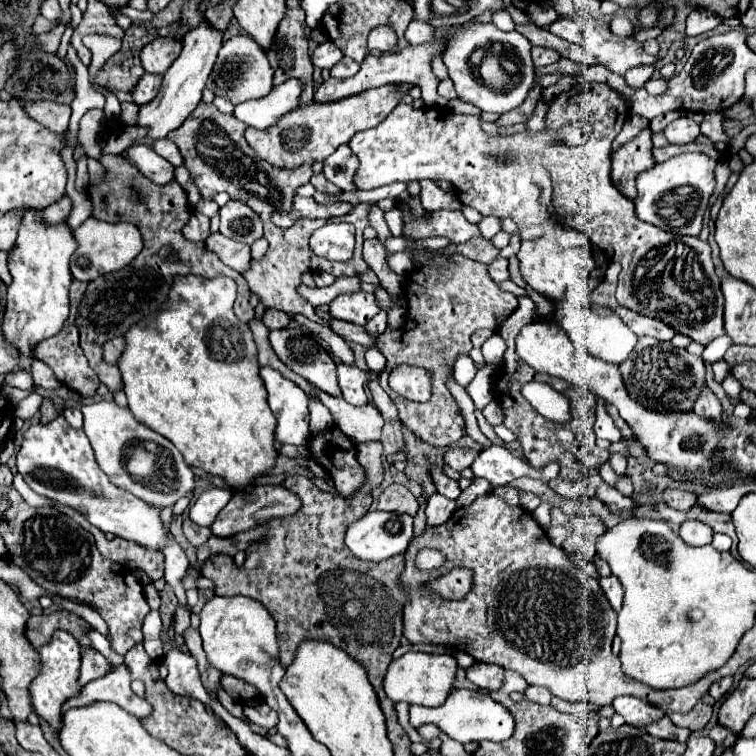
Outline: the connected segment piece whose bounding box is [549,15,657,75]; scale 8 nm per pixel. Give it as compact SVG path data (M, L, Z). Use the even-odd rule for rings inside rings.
M573 15L573 17L565 17L565 19L557 19L551 27L549 27L551 33L555 33L557 37L561 39L567 39L571 43L577 43L581 47L585 47L587 51L591 51L593 59L611 69L613 73L625 73L627 69L631 67L637 67L637 65L655 65L657 63L657 57L653 55L647 55L643 51L643 45L639 41L635 41L633 37L619 37L619 35L613 35L609 25L601 19L587 19L587 17L581 17L581 15Z

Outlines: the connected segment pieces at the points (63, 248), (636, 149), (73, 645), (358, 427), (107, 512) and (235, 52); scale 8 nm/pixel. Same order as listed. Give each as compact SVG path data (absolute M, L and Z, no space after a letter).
M27 211L21 217L17 241L9 251L9 271L13 283L7 289L7 311L3 321L3 333L21 355L31 357L31 347L37 341L57 335L69 315L69 285L73 281L69 259L77 249L73 229L67 221L49 225L43 221L41 211Z
M645 129L637 139L633 139L627 145L623 145L613 155L611 181L629 199L637 197L637 187L635 187L637 175L655 165L653 157L649 155L651 147L653 147L651 129Z
M55 633L53 641L45 647L39 647L39 655L43 661L41 675L31 685L31 699L35 713L45 719L53 731L59 735L61 723L63 723L63 705L81 693L79 685L79 667L81 667L81 647L77 645L75 637L69 637L69 633Z
M319 389L317 393L321 403L331 411L333 425L339 427L339 431L345 433L355 445L381 437L383 417L373 405L367 403L363 407L353 407L341 397L331 397Z
M59 413L51 423L31 425L23 433L23 443L17 453L17 471L35 493L73 507L93 527L105 533L135 541L151 551L161 551L167 543L169 531L161 521L161 509L113 485L99 469L85 433L81 429L73 429L65 421L63 413Z
M237 35L221 47L217 63L209 75L207 87L215 95L229 97L233 101L233 105L251 101L251 99L261 99L261 97L269 95L273 89L273 69L269 67L267 55L259 49L259 45L249 35Z

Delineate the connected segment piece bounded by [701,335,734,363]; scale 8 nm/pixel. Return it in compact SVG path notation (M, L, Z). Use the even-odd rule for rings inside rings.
M726 335L713 340L711 345L704 348L701 357L709 363L723 359L725 352L733 345L733 341Z

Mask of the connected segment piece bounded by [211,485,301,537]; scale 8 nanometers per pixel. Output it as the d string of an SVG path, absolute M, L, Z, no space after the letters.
M261 485L255 487L249 495L245 493L235 493L231 501L219 511L215 523L211 525L211 533L215 537L231 537L241 531L255 529L259 525L265 525L269 519L279 519L279 517L291 517L301 509L301 499L297 493L285 489L285 487L271 487L271 485Z

